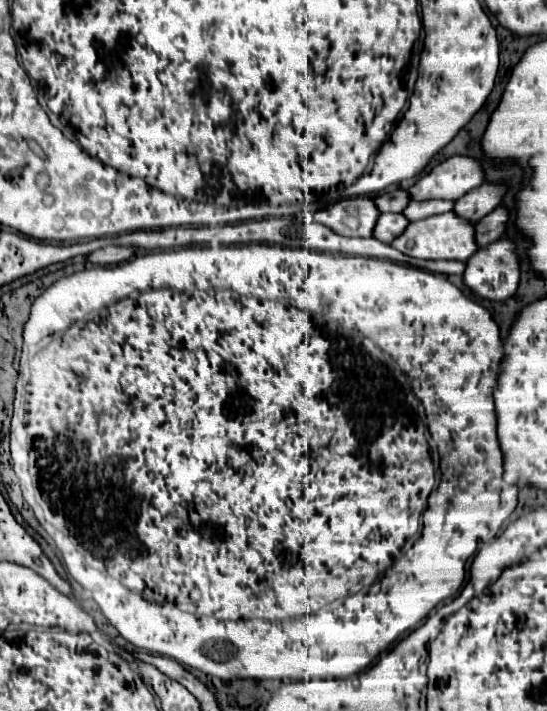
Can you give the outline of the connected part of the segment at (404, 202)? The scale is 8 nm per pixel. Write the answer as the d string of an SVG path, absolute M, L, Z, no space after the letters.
M393 189L373 197L373 201L381 213L401 213L409 205L409 195L403 189Z

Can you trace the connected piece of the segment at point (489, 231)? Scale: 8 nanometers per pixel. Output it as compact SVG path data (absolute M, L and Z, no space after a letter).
M497 207L489 215L485 215L481 221L477 221L475 223L475 243L477 243L477 247L481 249L481 247L487 247L487 245L495 243L503 235L507 219L509 219L507 209Z

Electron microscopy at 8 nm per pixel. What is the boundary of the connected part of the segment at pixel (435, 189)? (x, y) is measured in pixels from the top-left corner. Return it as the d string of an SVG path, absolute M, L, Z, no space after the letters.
M449 157L447 161L433 167L433 171L421 177L411 189L409 195L413 201L425 199L459 199L471 189L483 183L483 169L477 159L471 157Z

